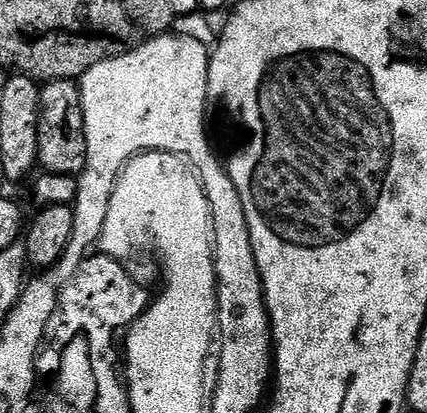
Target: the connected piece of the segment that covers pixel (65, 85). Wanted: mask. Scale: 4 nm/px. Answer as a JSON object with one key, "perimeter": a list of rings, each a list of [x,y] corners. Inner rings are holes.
{"perimeter":[[[76,79],[51,80],[41,88],[41,109],[37,123],[37,162],[46,173],[72,177],[82,171],[86,163],[84,114],[81,108],[81,90]]]}

